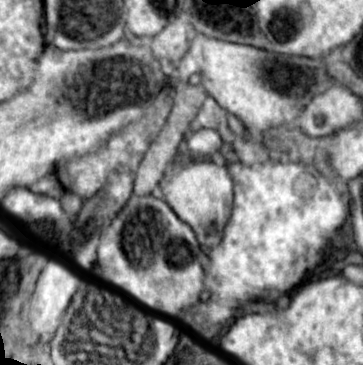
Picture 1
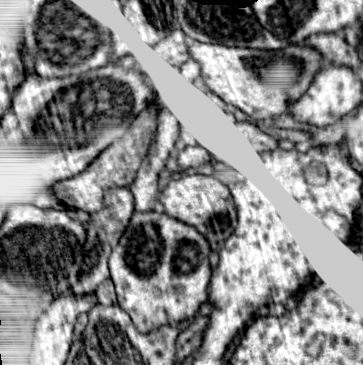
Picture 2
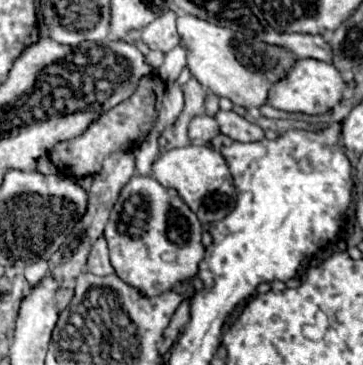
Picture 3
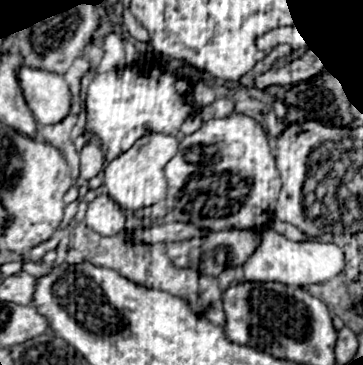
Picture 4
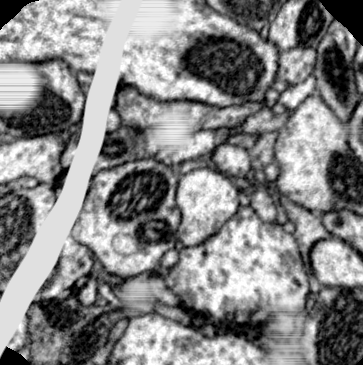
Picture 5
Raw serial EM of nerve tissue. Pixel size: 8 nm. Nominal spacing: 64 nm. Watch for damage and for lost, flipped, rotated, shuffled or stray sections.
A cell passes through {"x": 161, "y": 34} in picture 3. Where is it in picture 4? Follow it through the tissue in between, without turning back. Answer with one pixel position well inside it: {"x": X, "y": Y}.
{"x": 17, "y": 288}

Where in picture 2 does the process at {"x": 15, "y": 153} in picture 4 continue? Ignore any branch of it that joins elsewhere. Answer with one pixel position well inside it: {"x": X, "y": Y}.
{"x": 259, "y": 84}

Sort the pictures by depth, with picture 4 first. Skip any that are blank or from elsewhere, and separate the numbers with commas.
4, 5, 1, 2, 3

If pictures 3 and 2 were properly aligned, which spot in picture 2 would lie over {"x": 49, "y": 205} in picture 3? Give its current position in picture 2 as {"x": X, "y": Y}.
{"x": 53, "y": 233}

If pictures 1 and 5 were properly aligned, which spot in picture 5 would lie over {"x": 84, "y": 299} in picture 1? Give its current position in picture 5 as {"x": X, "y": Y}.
{"x": 2, "y": 195}

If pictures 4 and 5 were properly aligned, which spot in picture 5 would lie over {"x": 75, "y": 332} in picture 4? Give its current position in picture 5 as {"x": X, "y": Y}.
{"x": 245, "y": 38}

